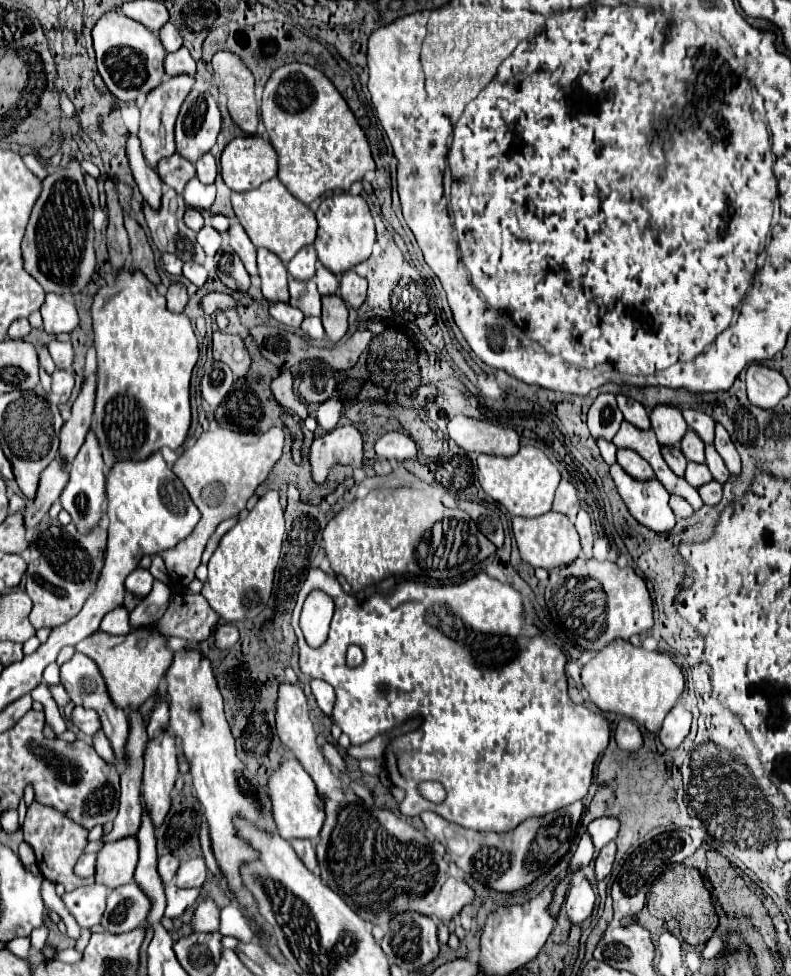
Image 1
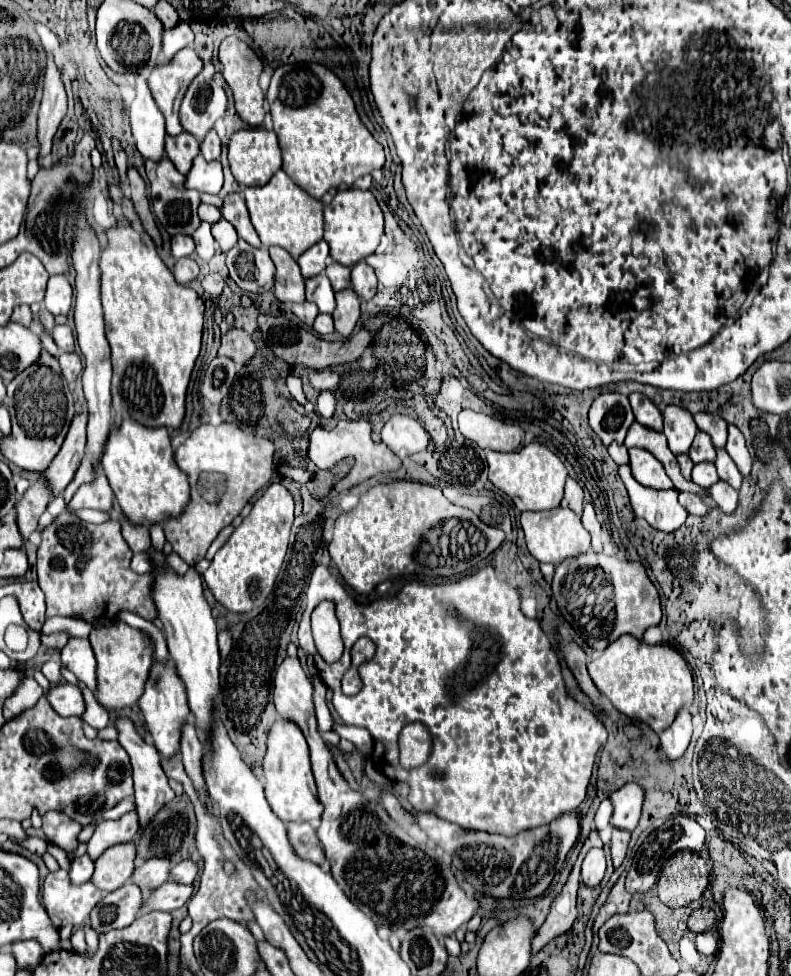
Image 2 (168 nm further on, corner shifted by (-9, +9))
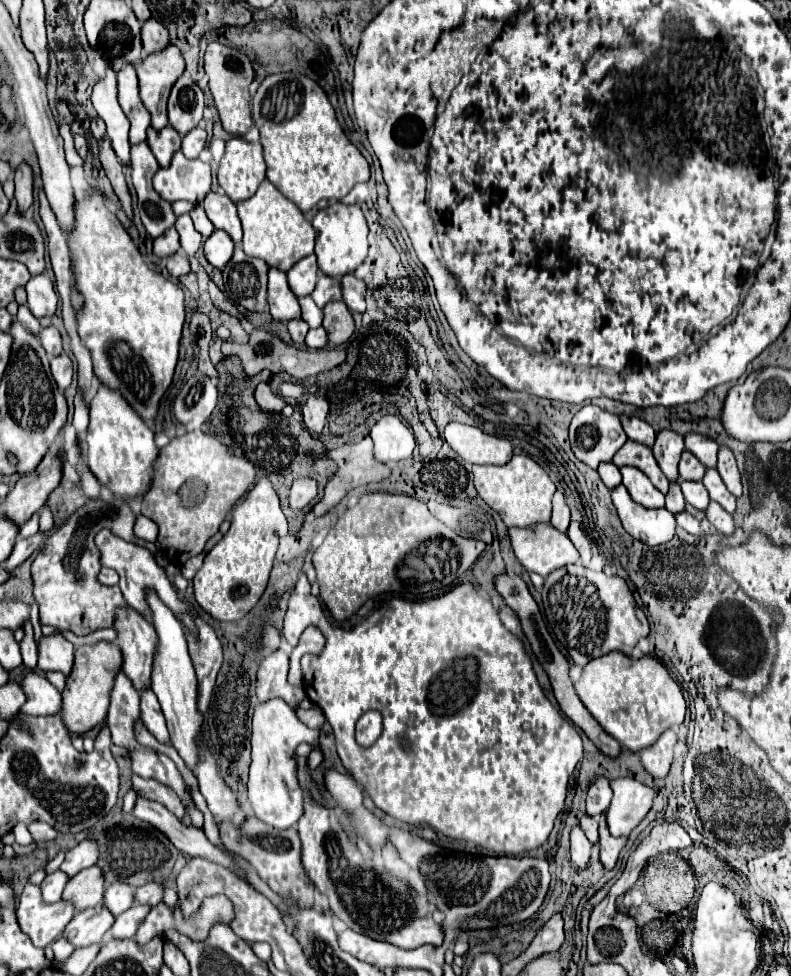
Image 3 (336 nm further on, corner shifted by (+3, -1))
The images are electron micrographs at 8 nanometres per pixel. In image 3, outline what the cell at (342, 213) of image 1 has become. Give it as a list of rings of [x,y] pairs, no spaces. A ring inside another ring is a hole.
[[[336,202],[328,208],[322,208],[312,218],[316,228],[316,256],[318,268],[328,276],[344,276],[354,272],[368,256],[368,226],[360,206],[346,206]]]

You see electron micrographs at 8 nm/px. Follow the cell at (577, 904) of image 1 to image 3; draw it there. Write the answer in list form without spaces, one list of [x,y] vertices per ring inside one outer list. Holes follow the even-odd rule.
[[[576,826],[570,834],[570,852],[572,852],[572,864],[576,868],[586,868],[590,862],[590,850],[592,844],[586,840],[584,832],[580,830],[580,826]]]

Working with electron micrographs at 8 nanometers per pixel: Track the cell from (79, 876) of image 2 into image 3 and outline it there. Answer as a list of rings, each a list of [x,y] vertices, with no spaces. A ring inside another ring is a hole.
[[[56,870],[52,874],[48,874],[44,878],[44,882],[40,884],[42,888],[42,896],[46,902],[58,902],[62,898],[62,892],[64,892],[64,884],[68,884],[68,876],[62,872],[62,870]]]

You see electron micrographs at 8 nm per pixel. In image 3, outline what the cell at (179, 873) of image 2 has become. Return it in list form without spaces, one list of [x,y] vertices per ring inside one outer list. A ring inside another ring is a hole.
[[[150,882],[150,884],[136,888],[136,902],[140,902],[140,904],[156,906],[162,902],[162,898],[164,898],[164,886],[158,882]]]

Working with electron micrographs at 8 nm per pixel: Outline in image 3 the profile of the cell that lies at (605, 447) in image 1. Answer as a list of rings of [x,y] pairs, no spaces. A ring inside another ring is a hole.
[[[604,462],[598,466],[598,474],[602,478],[602,482],[608,486],[608,488],[614,488],[622,482],[622,476],[620,476],[620,470],[616,468],[616,464],[612,462]]]

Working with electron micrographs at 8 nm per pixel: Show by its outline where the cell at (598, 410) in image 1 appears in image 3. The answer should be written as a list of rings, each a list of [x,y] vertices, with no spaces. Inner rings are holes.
[[[584,406],[578,410],[570,424],[570,444],[578,460],[590,468],[600,462],[610,462],[616,450],[628,440],[616,414],[598,406]]]

